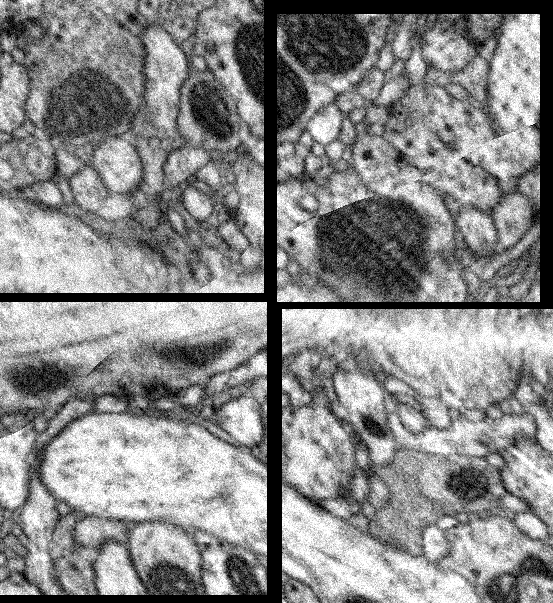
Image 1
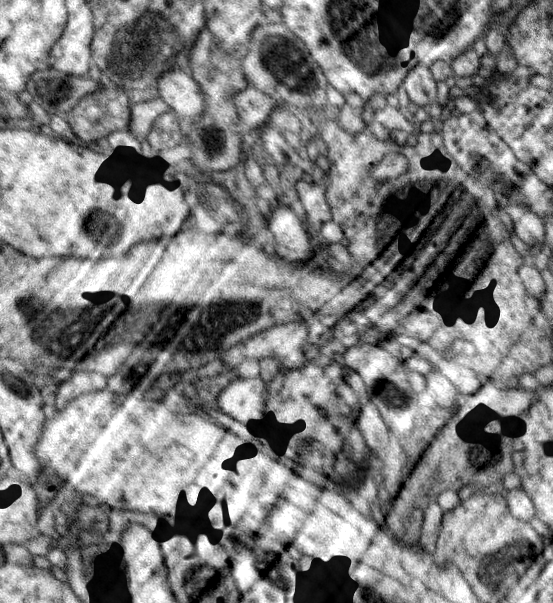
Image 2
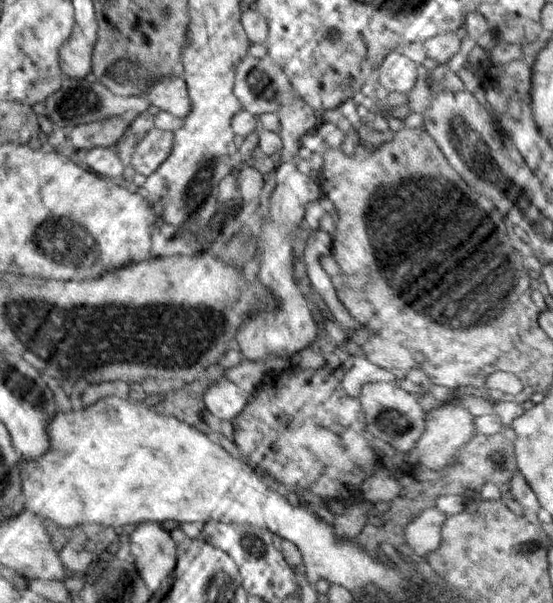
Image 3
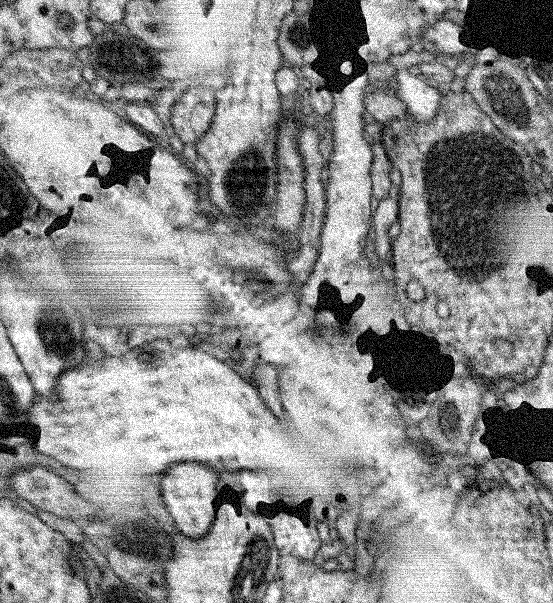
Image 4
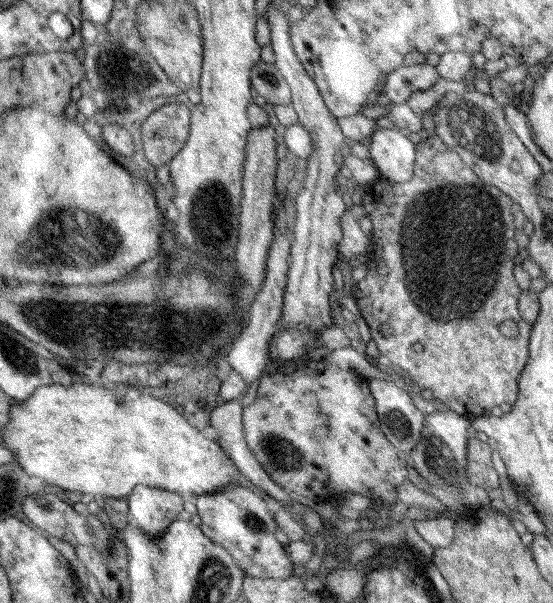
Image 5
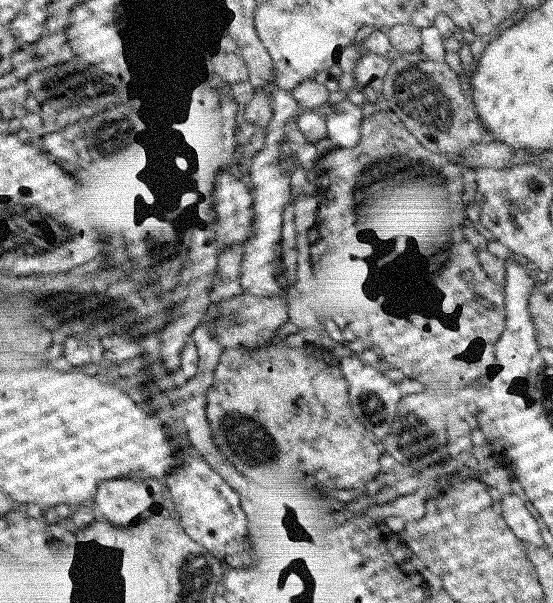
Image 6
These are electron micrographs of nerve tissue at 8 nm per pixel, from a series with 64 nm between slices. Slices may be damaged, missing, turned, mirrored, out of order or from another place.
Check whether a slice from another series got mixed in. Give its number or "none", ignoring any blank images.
none

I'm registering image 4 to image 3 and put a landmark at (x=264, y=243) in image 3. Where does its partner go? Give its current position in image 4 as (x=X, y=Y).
(x=331, y=220)

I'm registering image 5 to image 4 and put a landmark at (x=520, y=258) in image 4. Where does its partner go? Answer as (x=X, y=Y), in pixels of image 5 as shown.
(x=496, y=302)

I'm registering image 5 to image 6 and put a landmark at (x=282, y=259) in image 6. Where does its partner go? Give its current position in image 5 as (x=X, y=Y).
(x=329, y=288)

